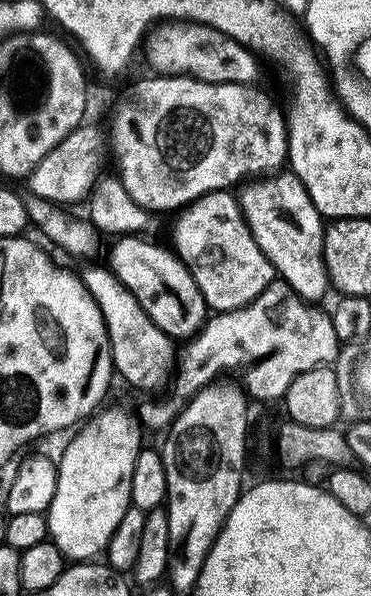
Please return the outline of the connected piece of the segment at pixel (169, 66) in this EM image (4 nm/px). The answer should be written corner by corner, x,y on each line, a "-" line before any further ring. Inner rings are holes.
170,18
165,22
155,23
144,37
145,48
146,60
158,74
193,76
214,84
249,85
253,81
250,79
258,72
259,61
250,49
236,42
228,34
207,24
200,24
197,20

